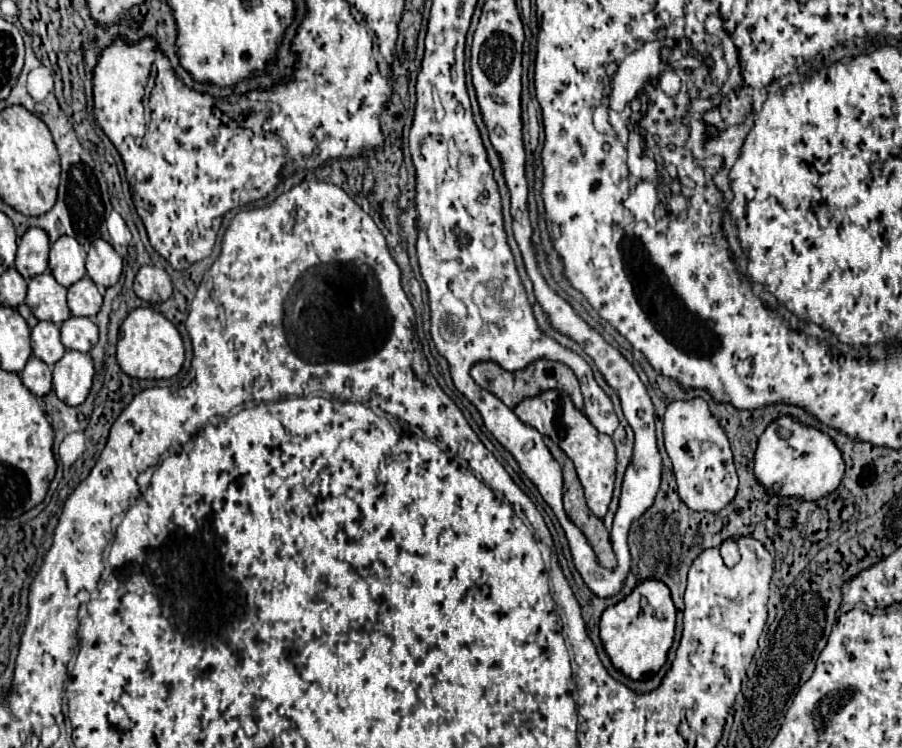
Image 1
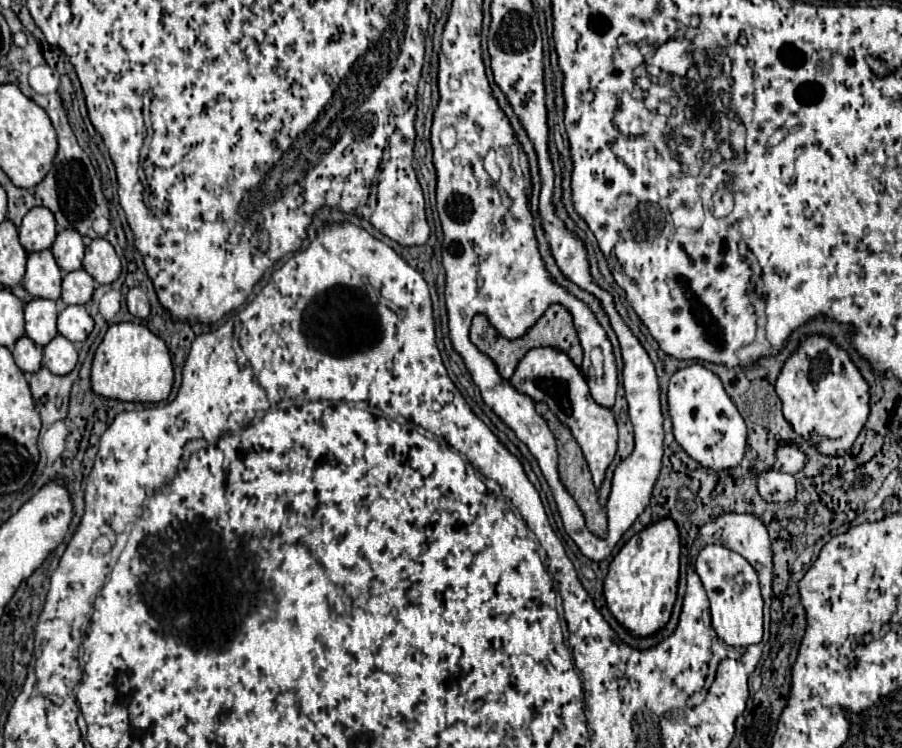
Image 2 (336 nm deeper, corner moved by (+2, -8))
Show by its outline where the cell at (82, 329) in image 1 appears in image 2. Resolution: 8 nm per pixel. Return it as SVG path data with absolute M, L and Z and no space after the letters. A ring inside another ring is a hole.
M67 306L63 312L59 312L57 330L71 342L83 342L93 330L93 318L85 306Z

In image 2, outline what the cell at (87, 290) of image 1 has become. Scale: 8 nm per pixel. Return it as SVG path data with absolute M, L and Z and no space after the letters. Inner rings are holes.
M73 270L73 272L67 272L65 278L63 278L63 292L61 292L61 300L65 304L87 304L93 296L93 290L95 290L95 280L83 270Z

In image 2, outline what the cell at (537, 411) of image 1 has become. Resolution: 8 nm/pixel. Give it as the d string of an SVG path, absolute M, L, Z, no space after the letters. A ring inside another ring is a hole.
M541 346L539 350L529 350L519 360L519 366L515 368L515 374L511 376L511 384L519 392L531 396L535 402L537 400L545 402L549 406L549 410L553 414L557 414L559 420L571 428L575 440L579 442L579 446L585 454L585 460L593 474L593 482L599 488L605 478L607 466L611 464L611 460L617 452L617 424L615 424L613 412L607 410L605 406L599 406L591 398L587 380L583 378L581 370L571 362L571 358L567 358L567 354L563 354L561 350L551 350L551 346Z

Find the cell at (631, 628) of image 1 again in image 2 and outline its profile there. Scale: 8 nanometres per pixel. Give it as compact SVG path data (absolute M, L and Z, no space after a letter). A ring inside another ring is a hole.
M671 518L655 522L655 526L645 526L635 534L619 554L611 560L605 578L605 600L613 616L637 636L649 636L669 622L679 580L679 528Z

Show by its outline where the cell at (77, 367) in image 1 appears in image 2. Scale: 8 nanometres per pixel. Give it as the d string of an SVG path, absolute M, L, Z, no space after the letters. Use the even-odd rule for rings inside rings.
M57 334L47 346L43 346L43 366L47 366L53 374L63 376L69 374L77 364L77 350L75 346Z

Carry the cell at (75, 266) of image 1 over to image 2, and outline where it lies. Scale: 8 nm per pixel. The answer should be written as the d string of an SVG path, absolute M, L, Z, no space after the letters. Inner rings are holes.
M61 230L51 246L51 252L57 260L57 266L65 272L71 272L81 268L83 248L83 238L77 230Z

